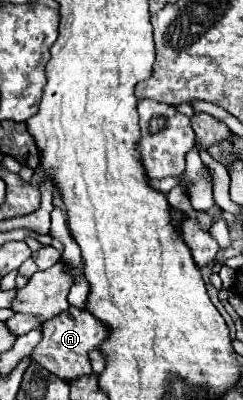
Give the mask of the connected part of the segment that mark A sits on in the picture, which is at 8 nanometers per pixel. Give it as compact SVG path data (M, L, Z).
M72 306L72 308L68 308L68 312L62 312L56 318L44 322L42 332L44 332L44 338L32 352L32 358L40 366L50 370L54 376L72 382L72 380L80 378L82 374L92 374L92 364L90 364L88 354L90 354L90 350L96 350L108 338L110 328L104 322L100 322L98 318L94 318L90 310Z

